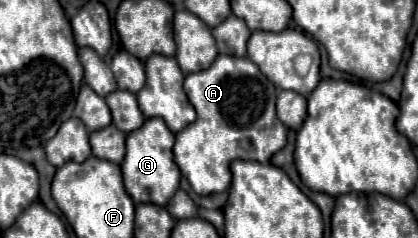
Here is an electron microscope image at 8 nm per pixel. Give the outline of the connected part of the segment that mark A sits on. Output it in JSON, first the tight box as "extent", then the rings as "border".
{"extent":[174,54,286,194],"border":[[[218,54],[210,68],[202,72],[192,72],[184,78],[184,90],[188,94],[190,104],[196,108],[198,118],[182,128],[176,134],[174,142],[174,160],[182,172],[182,176],[190,182],[196,194],[214,194],[224,192],[230,186],[230,162],[232,160],[256,160],[268,162],[272,154],[276,154],[286,144],[286,126],[276,116],[276,86],[258,70],[258,66],[250,58],[226,56]]]}

